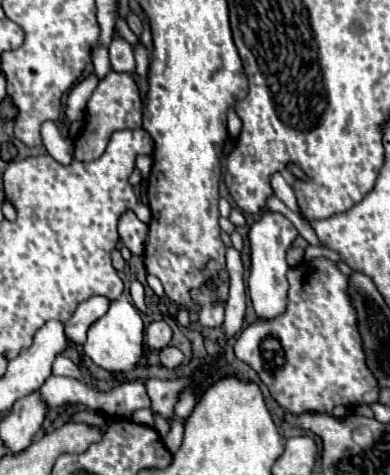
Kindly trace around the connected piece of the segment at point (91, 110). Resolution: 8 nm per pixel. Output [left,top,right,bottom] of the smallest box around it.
[74,71,142,161]

